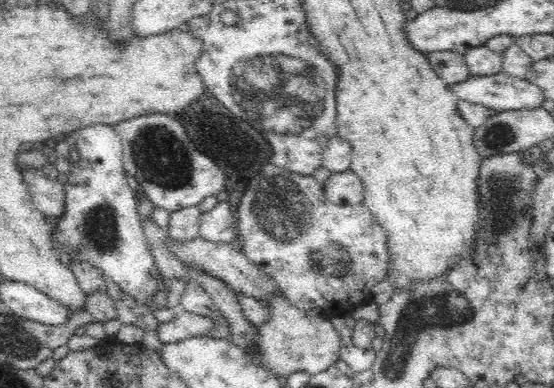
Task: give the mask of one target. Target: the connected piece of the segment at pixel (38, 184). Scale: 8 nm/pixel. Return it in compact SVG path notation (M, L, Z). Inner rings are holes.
M41 168L21 169L23 180L28 185L34 205L44 216L64 215L66 205L64 186L43 172Z

